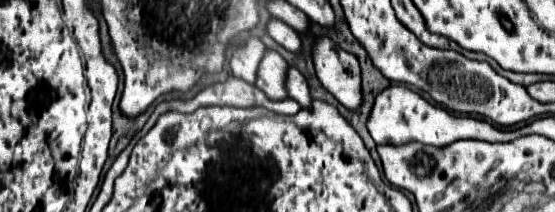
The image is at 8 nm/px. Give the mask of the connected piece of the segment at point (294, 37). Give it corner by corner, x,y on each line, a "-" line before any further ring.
272,20
268,24
268,34
278,42
282,44
286,50
294,52
294,54
300,54
302,52
302,38
296,30
292,30
288,24
284,24
282,20

